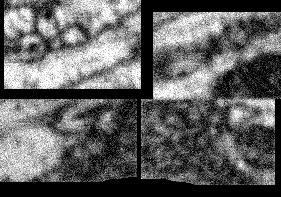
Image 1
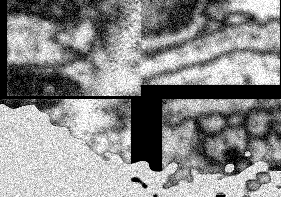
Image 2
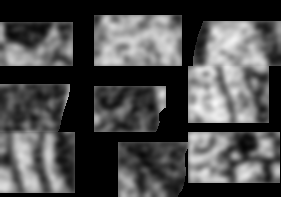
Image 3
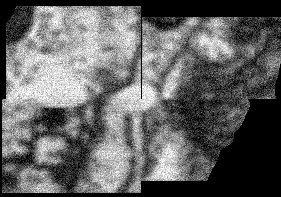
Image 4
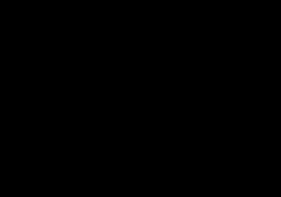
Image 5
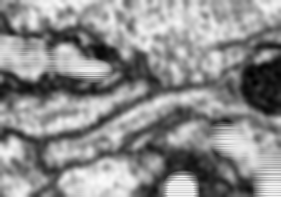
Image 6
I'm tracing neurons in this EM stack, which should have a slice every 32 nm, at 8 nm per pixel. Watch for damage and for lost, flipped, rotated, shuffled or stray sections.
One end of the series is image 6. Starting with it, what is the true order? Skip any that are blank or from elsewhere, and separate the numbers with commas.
6, 4, 3, 2, 1

